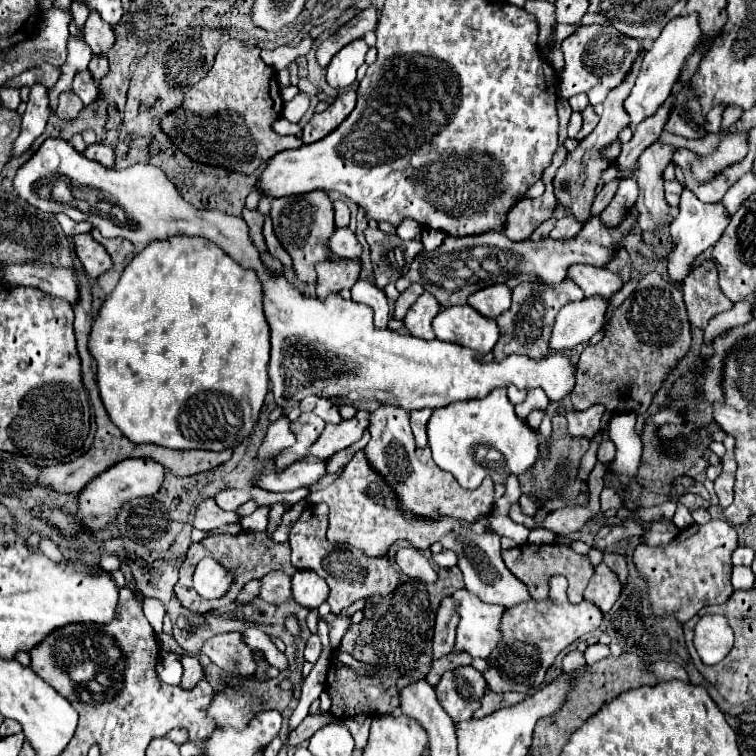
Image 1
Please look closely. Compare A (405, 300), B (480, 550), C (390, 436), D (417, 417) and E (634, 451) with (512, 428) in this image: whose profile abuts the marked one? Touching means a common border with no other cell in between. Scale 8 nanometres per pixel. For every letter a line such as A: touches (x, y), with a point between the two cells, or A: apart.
A: apart
B: apart
C: touches (454, 475)
D: touches (426, 428)
E: apart

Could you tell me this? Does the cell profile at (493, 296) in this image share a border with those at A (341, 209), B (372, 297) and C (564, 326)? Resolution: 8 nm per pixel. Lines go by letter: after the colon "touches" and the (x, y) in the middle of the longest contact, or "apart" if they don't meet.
A: apart
B: apart
C: apart

